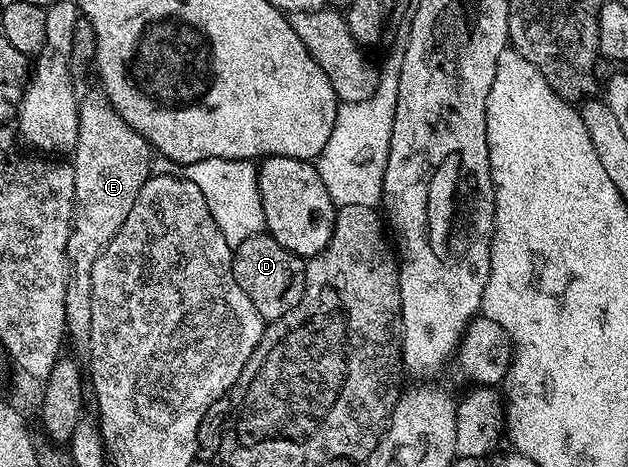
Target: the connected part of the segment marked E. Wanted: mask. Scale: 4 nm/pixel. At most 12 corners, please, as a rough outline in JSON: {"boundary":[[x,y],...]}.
{"boundary":[[82,96],[66,335],[89,349],[92,266],[152,175],[146,139]]}

